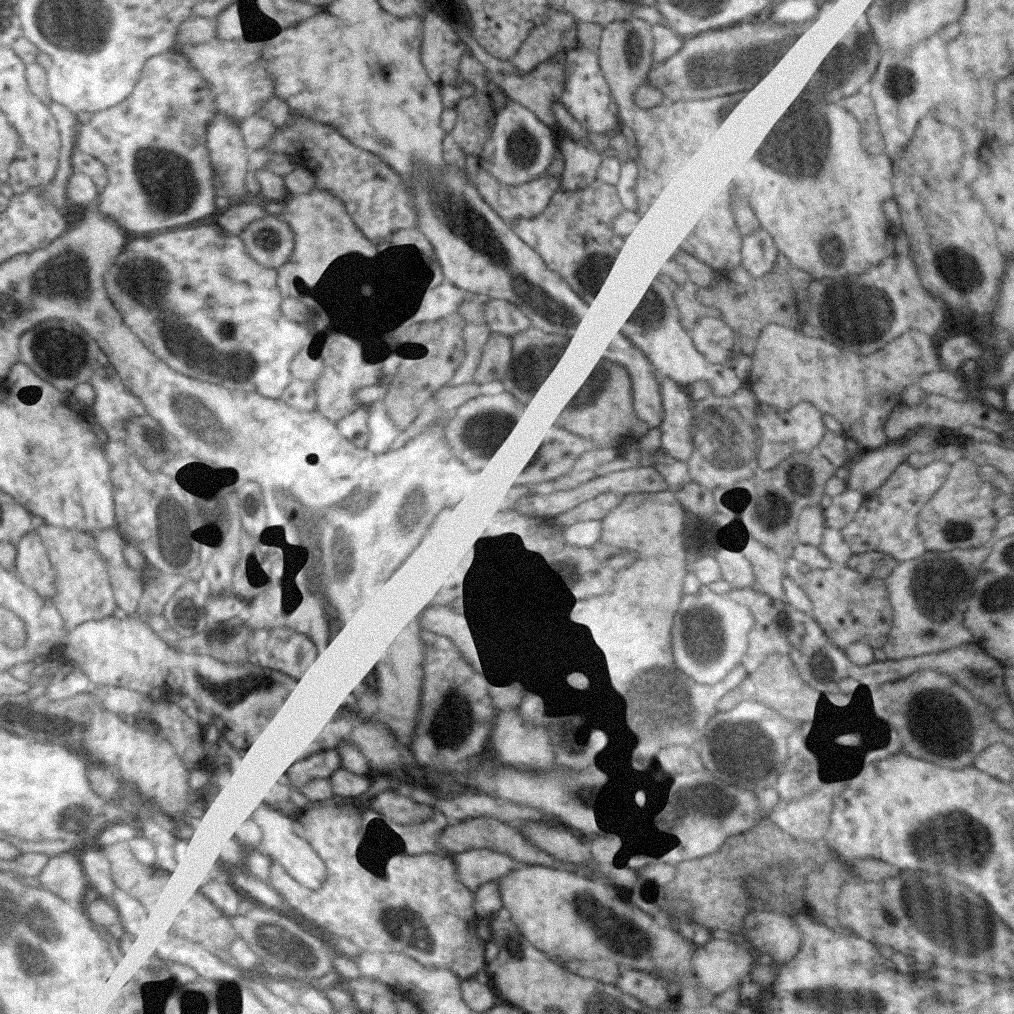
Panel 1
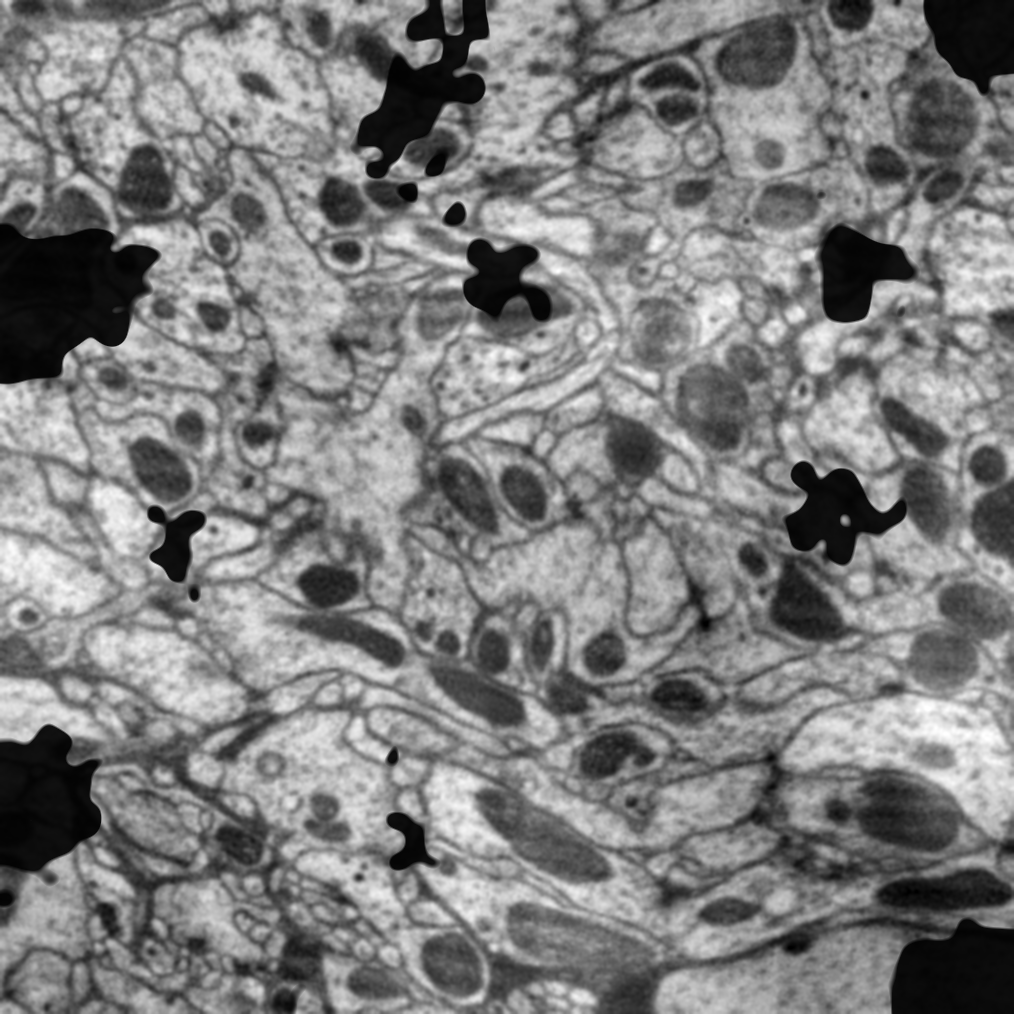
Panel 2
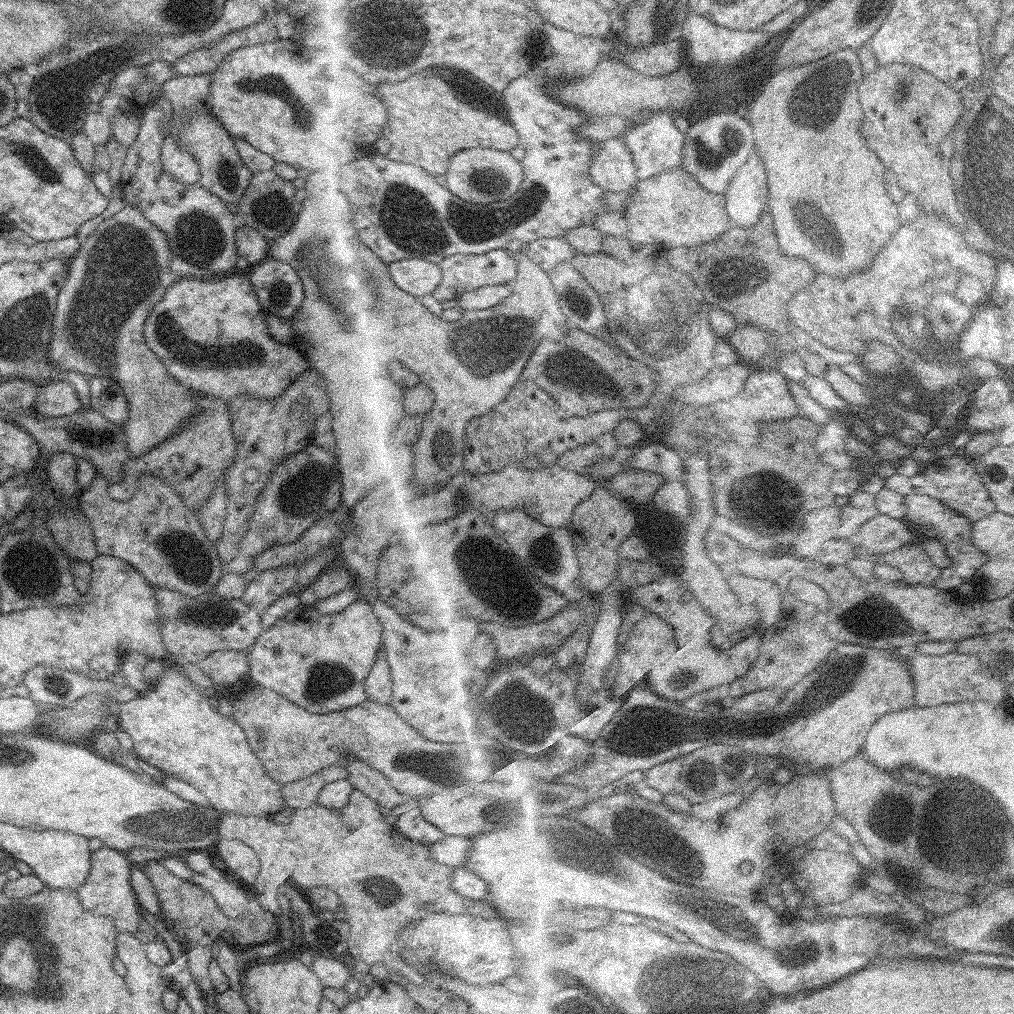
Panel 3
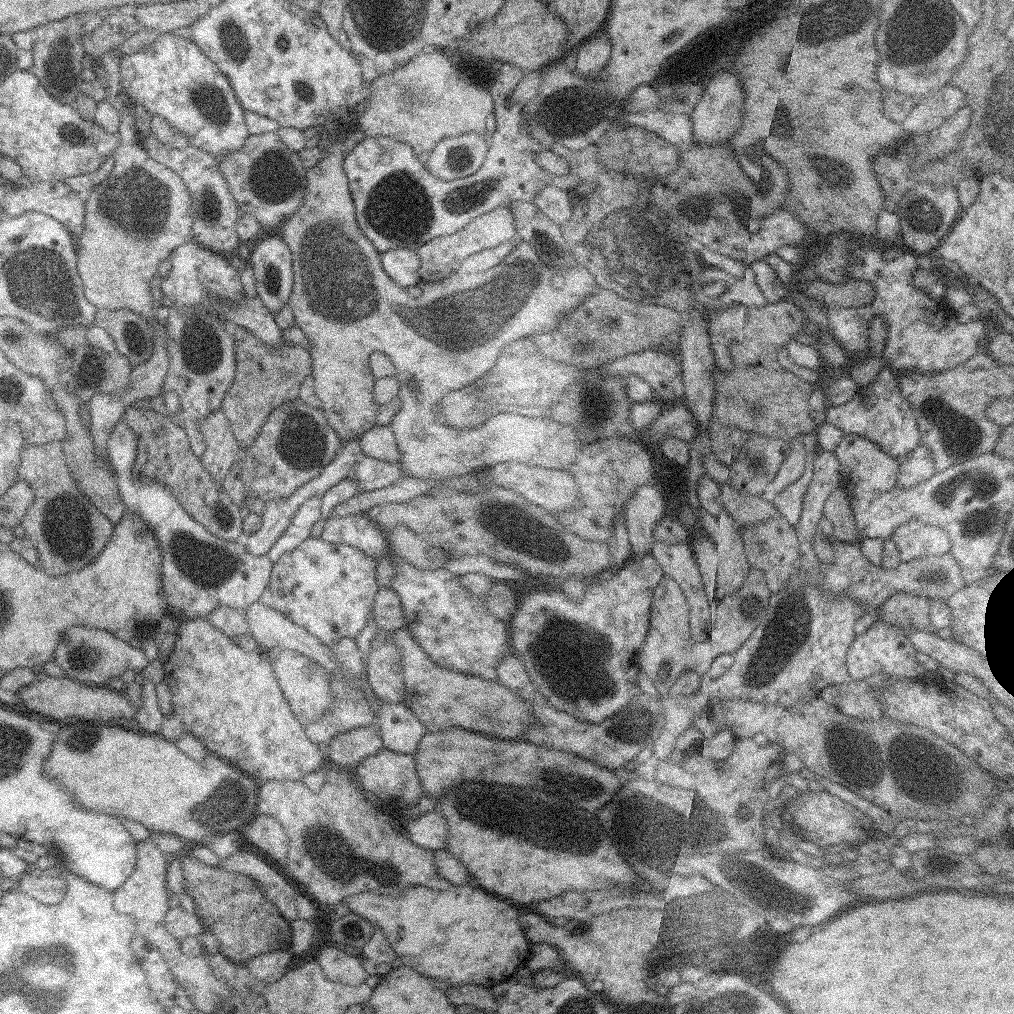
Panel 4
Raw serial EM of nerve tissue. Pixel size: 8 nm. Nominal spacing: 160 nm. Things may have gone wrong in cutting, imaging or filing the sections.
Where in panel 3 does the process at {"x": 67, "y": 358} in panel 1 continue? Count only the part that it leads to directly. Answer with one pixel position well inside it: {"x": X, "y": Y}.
{"x": 55, "y": 399}

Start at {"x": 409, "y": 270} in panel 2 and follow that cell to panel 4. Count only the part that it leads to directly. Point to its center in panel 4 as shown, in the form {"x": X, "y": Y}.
{"x": 487, "y": 259}

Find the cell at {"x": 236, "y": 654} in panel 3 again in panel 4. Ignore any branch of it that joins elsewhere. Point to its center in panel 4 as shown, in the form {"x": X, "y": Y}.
{"x": 235, "y": 623}

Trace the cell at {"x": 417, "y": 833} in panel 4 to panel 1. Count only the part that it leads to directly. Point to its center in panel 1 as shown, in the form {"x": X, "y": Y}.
{"x": 482, "y": 867}

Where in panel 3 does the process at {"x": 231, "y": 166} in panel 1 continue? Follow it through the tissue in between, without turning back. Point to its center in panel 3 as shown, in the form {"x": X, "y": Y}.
{"x": 251, "y": 245}

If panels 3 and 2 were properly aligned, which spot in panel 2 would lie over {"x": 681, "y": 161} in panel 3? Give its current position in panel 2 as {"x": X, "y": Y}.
{"x": 636, "y": 102}

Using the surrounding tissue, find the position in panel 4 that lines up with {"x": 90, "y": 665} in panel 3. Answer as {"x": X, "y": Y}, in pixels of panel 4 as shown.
{"x": 132, "y": 635}

